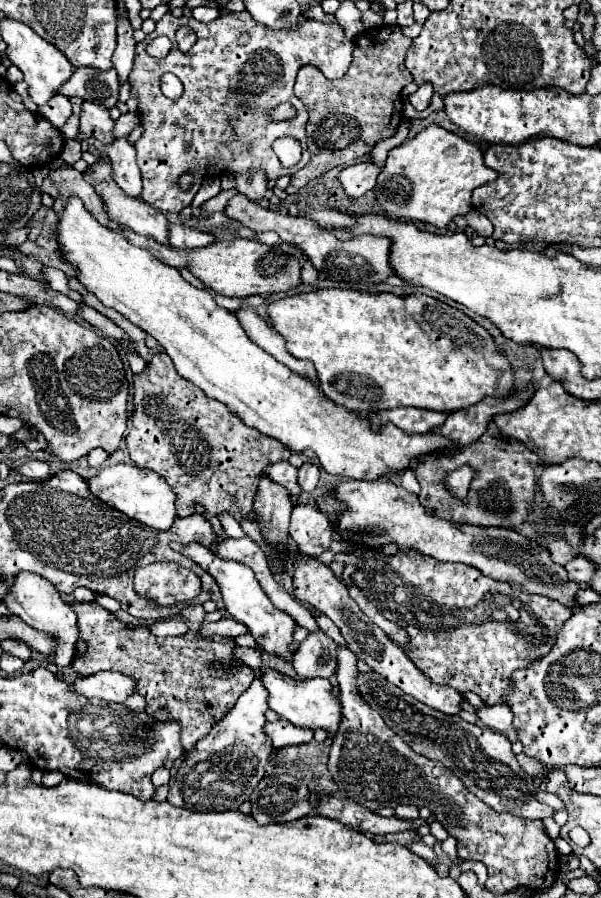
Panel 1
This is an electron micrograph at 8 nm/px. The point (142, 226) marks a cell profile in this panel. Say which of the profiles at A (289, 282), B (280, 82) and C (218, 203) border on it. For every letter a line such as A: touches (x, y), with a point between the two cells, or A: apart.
A: touches (145, 236)
B: touches (150, 204)
C: apart

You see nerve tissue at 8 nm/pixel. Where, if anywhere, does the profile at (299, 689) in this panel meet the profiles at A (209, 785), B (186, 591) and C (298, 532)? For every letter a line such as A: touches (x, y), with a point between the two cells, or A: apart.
A: touches (264, 688)
B: apart
C: apart

